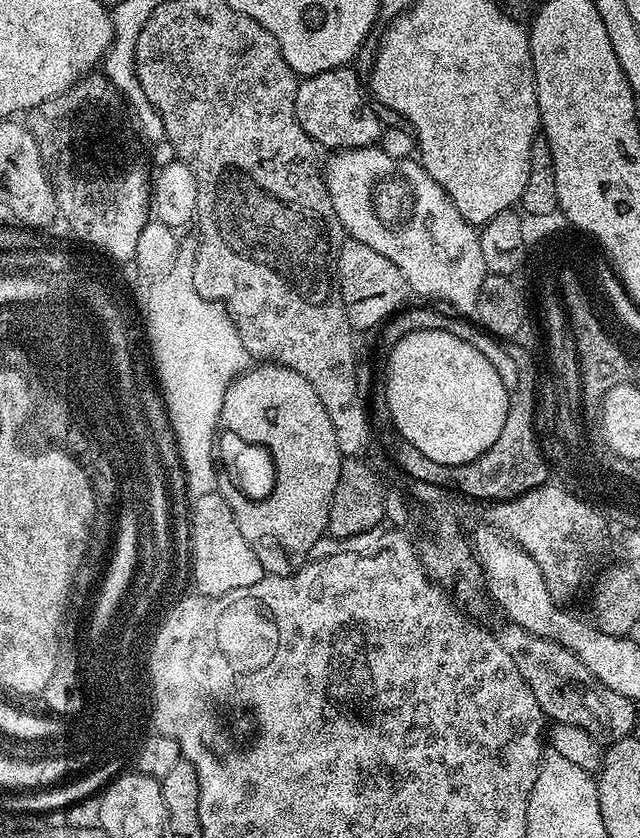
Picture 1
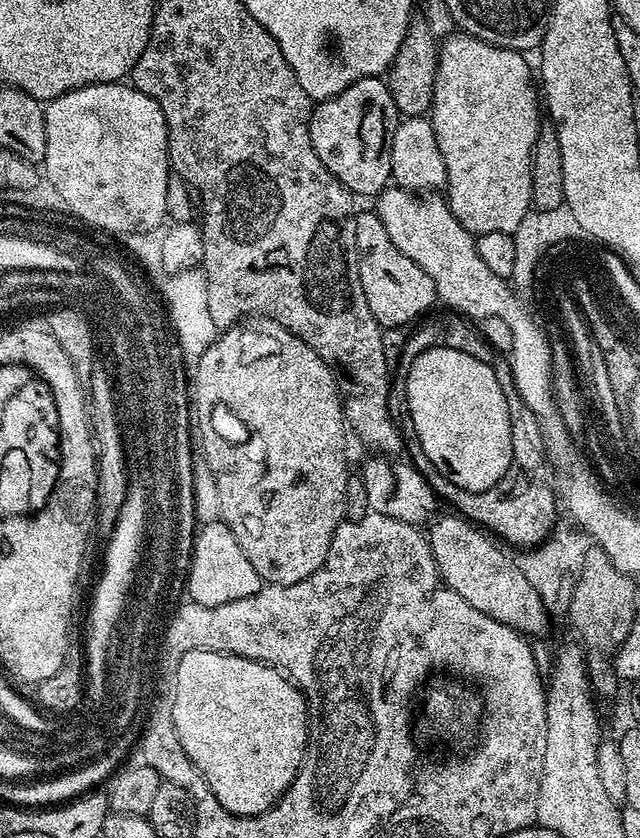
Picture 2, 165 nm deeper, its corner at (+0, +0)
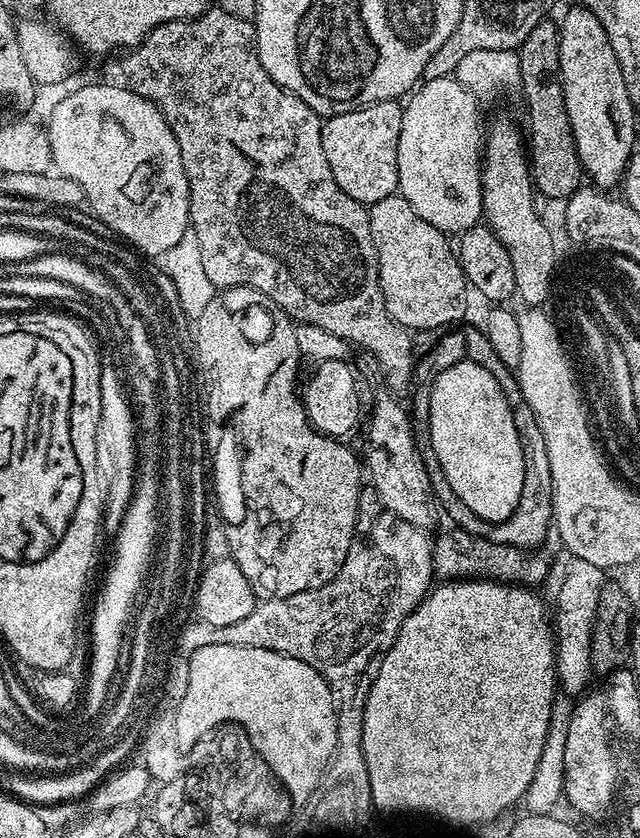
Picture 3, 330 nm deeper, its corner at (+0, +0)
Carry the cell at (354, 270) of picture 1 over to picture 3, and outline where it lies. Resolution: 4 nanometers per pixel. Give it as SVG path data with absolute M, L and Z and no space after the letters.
M402 195L387 196L374 202L368 208L370 218L370 234L374 238L374 250L378 258L378 278L382 298L386 302L386 310L403 328L417 330L416 328L447 329L455 325L455 320L463 321L466 314L466 290L468 279L460 265L457 249L447 235L438 231L426 218L418 218L414 214L414 206L406 202Z

